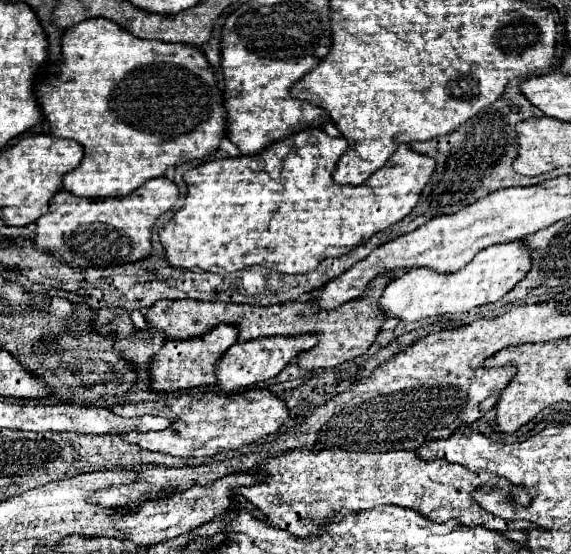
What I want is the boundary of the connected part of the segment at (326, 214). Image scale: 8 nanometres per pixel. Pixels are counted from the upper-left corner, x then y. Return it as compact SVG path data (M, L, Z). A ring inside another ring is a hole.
M303 129L281 141L271 143L263 153L249 157L213 159L185 171L187 183L185 205L165 223L159 237L165 247L167 261L181 269L201 269L215 275L235 273L249 265L265 265L279 273L315 271L321 259L347 255L359 243L375 233L401 221L419 201L419 193L435 171L435 161L419 155L407 145L399 145L387 169L379 169L361 187L339 187L333 183L333 169L347 151L343 137L329 137L323 129Z

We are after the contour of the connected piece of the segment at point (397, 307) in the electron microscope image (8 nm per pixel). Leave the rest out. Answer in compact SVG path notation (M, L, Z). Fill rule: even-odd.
M503 243L481 249L475 259L455 273L433 273L431 269L409 269L395 279L383 291L379 301L379 309L387 319L399 319L403 323L415 323L427 317L443 317L465 313L473 307L481 307L487 303L495 303L505 293L509 293L517 281L529 271L529 251L519 243Z

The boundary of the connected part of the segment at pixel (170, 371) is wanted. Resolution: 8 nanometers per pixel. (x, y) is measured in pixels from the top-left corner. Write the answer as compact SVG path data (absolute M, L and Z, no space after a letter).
M219 325L207 335L185 339L185 341L167 341L161 351L149 363L149 389L155 393L173 393L181 389L193 389L201 385L217 383L217 361L237 341L237 327Z

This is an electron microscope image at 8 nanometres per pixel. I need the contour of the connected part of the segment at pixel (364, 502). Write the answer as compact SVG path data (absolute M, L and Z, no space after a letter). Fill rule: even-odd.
M293 449L285 455L267 459L259 467L259 473L261 471L267 473L263 483L241 487L237 493L259 507L273 525L289 531L295 537L311 537L319 529L327 529L331 517L335 517L335 513L343 507L363 511L373 509L375 505L399 505L417 509L433 521L455 517L463 525L475 527L481 525L481 519L487 517L487 511L471 497L475 489L491 493L499 487L499 491L511 495L511 501L517 507L527 507L531 501L527 489L519 485L503 483L475 487L473 483L467 483L465 467L443 459L425 461L411 451L353 453L341 449L325 449L315 453L311 449Z

